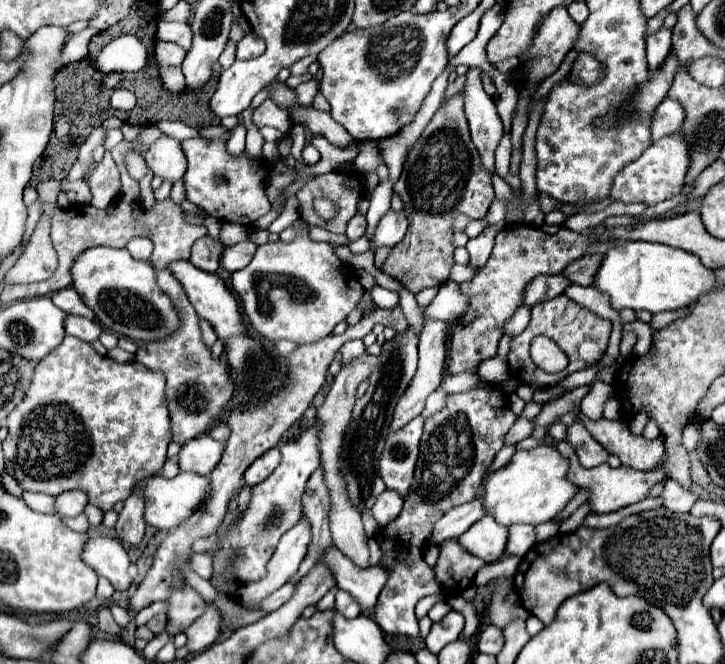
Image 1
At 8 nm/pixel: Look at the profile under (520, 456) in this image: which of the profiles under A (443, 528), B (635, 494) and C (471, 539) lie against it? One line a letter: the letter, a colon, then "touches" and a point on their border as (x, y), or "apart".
A: touches (483, 505)
B: touches (568, 467)
C: touches (495, 521)

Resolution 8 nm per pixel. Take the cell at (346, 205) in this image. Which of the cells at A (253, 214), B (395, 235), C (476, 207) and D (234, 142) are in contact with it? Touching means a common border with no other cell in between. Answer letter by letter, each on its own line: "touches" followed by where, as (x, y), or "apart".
A: apart
B: apart
C: apart
D: apart

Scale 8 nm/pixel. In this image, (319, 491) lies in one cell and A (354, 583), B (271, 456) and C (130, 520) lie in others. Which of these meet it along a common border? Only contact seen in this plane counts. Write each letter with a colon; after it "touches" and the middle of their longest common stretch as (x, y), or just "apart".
A: touches (324, 551)
B: apart
C: apart

